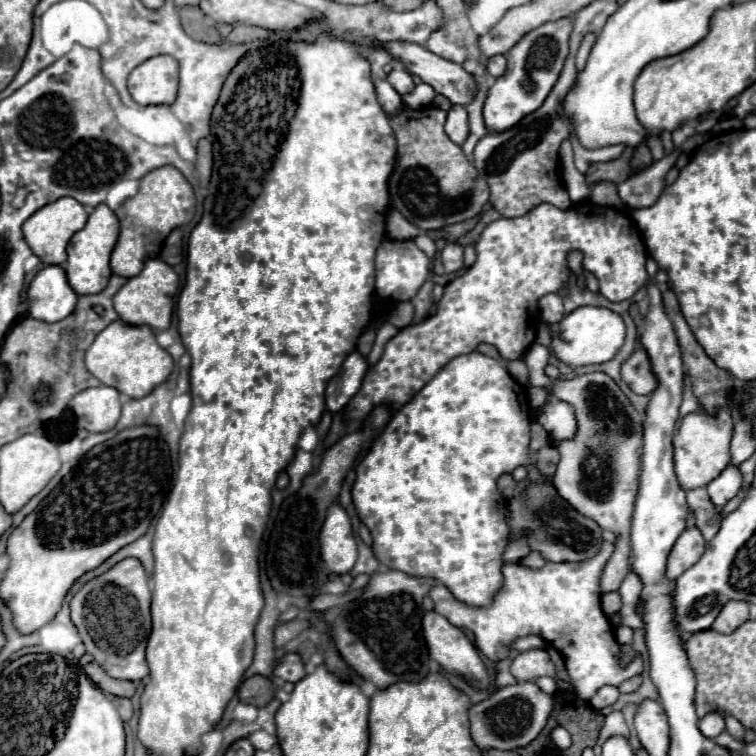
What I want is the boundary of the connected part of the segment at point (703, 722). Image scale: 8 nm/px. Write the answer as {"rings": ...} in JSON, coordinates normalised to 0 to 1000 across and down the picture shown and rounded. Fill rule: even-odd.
{"rings":[[[937,943],[934,948],[926,951],[923,962],[937,978],[944,978],[958,967],[958,948],[952,943]]]}

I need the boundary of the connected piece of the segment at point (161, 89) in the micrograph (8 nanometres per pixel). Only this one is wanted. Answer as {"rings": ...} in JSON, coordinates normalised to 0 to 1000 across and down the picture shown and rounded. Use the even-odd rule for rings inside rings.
{"rings":[[[225,73],[190,81],[172,97],[169,120],[185,139],[228,139],[235,126],[235,81]]]}

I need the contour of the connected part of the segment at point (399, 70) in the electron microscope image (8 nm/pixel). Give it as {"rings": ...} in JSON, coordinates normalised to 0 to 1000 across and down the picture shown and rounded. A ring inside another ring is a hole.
{"rings":[[[521,86],[521,91],[519,91],[519,97],[511,102],[513,104],[513,110],[529,123],[529,126],[534,126],[534,123],[542,123],[542,120],[548,120],[548,107],[545,107],[545,102],[542,102],[542,97],[532,89],[532,86]]]}

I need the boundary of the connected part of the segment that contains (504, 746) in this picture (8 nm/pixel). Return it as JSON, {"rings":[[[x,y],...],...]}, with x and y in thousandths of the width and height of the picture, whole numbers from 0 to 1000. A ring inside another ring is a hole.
{"rings":[[[683,903],[664,909],[651,917],[646,925],[622,935],[622,967],[624,978],[635,993],[659,991],[659,993],[683,993],[704,983],[712,970],[720,964],[725,946],[730,940],[730,922],[717,917],[709,903]]]}

